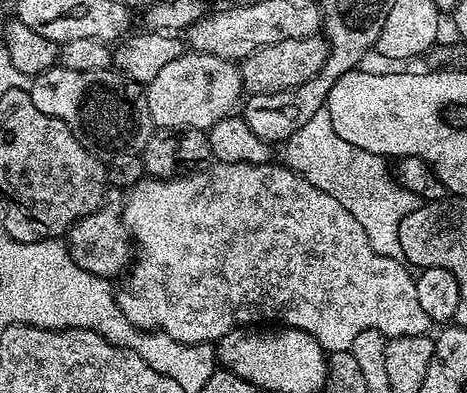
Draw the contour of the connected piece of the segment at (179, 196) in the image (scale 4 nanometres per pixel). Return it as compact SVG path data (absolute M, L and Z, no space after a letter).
M221 161L187 175L167 179L141 179L132 186L127 197L128 202L122 205L122 216L129 238L134 242L134 264L127 274L129 277L124 290L119 290L118 300L126 319L130 319L130 323L140 329L169 333L174 339L187 345L202 345L219 341L237 327L248 327L253 323L283 323L287 328L306 331L325 351L333 353L351 349L355 337L367 329L378 331L391 339L406 335L425 335L429 332L428 328L433 328L434 323L418 304L416 278L409 266L403 260L374 251L366 231L362 231L362 223L358 223L358 219L354 219L354 215L346 211L346 207L342 207L338 199L326 195L321 189L314 187L314 183L283 164L251 165Z

